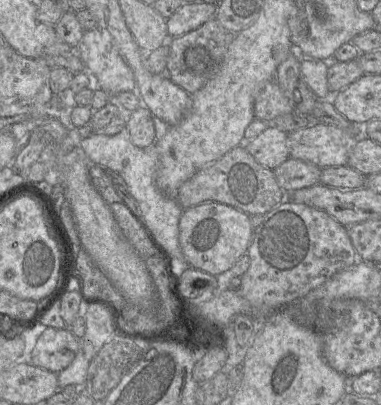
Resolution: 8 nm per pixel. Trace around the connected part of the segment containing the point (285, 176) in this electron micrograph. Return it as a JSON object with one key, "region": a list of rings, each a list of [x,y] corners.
{"region":[[[289,158],[273,171],[278,185],[285,193],[289,193],[318,184],[321,170],[321,168],[312,163]]]}

